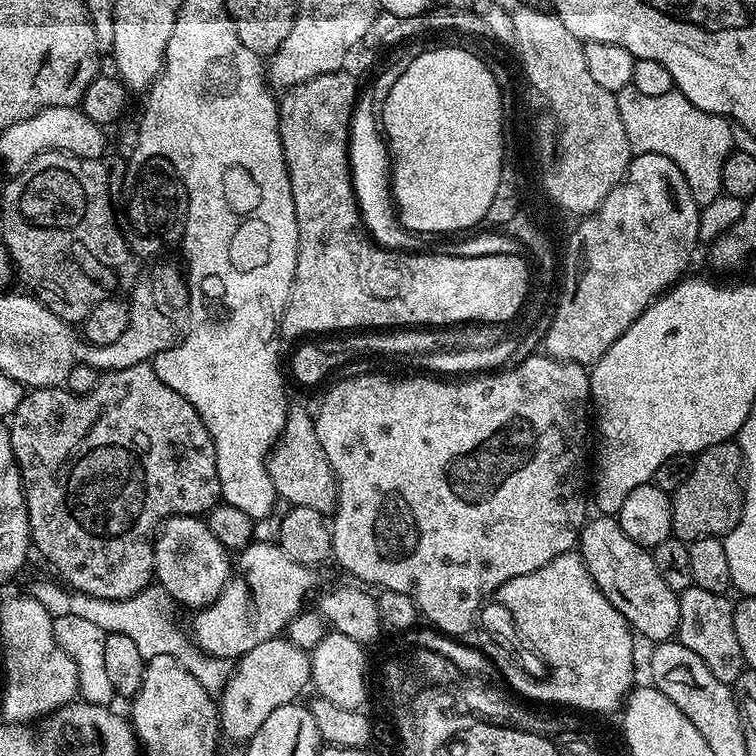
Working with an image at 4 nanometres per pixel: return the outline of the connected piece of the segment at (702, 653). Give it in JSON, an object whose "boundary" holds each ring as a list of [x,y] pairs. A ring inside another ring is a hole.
{"boundary":[[[695,586],[679,593],[680,597],[680,631],[678,643],[686,646],[686,650],[694,650],[706,666],[710,666],[710,674],[729,686],[735,685],[736,679],[746,670],[742,646],[738,646],[738,634],[734,634],[734,604],[728,601],[727,595],[702,590]]]}

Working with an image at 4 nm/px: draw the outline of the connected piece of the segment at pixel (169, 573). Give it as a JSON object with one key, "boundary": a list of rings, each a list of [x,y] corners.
{"boundary":[[[172,516],[161,524],[156,533],[154,562],[159,587],[177,605],[185,604],[191,610],[207,608],[219,599],[234,575],[230,552],[211,532],[207,519],[198,516]]]}

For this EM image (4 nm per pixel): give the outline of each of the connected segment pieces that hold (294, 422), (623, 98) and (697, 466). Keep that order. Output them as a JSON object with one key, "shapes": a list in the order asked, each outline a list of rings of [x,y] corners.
{"shapes":[[[[296,406],[288,409],[288,425],[279,441],[268,455],[268,473],[274,482],[277,497],[281,501],[298,502],[299,507],[318,510],[325,514],[336,511],[336,475],[326,458],[326,450],[322,450],[322,442],[318,442],[316,421],[311,411]]],[[[632,87],[615,93],[618,111],[622,116],[626,136],[633,153],[662,154],[682,170],[690,194],[694,194],[697,204],[707,206],[721,199],[722,166],[734,150],[732,144],[733,125],[725,117],[715,116],[706,110],[698,110],[690,98],[678,91],[649,98]]],[[[725,442],[715,444],[699,453],[693,459],[690,478],[678,486],[678,490],[671,493],[672,501],[672,536],[675,539],[691,542],[698,538],[710,538],[711,536],[725,537],[734,526],[738,526],[740,515],[744,509],[744,486],[742,473],[744,472],[744,456],[740,453],[739,443]]]]}

